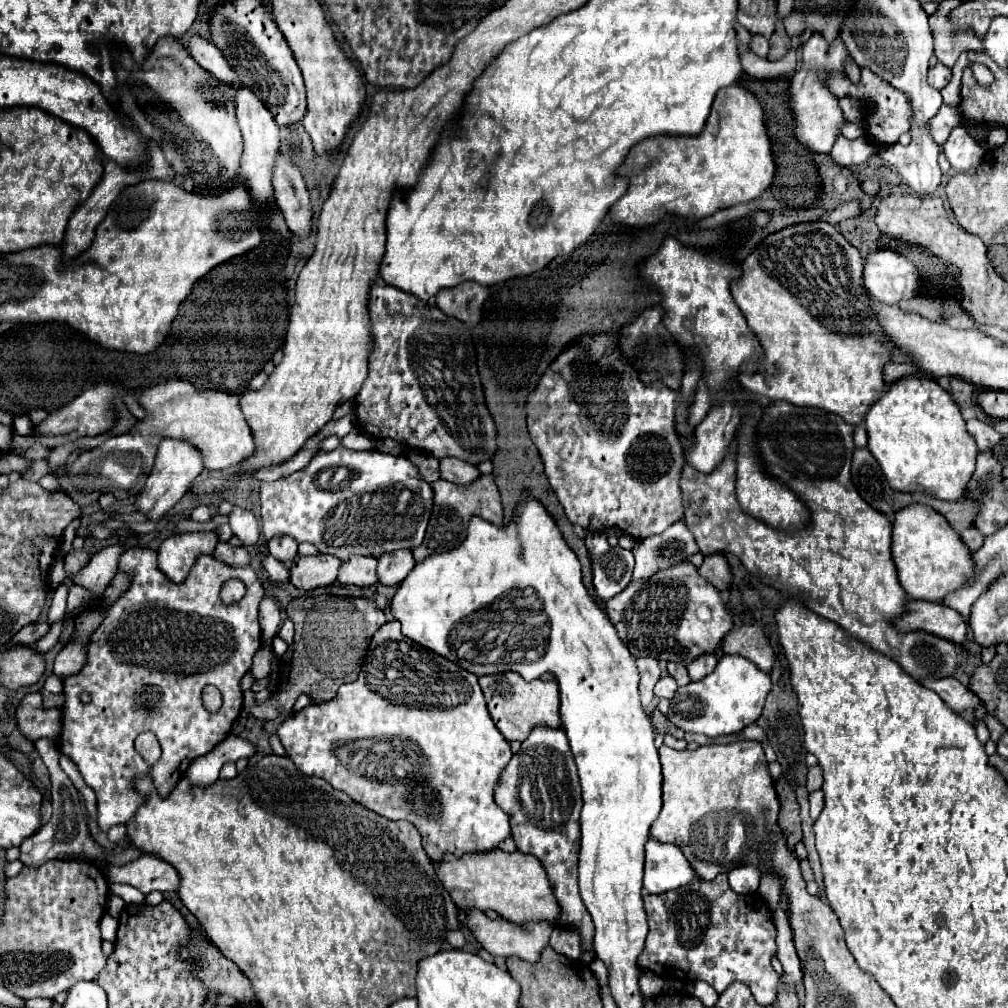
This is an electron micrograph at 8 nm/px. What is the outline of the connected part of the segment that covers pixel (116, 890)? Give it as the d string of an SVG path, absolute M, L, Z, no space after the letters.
M113 883L110 890L112 894L120 896L126 904L144 904L145 895L130 885Z

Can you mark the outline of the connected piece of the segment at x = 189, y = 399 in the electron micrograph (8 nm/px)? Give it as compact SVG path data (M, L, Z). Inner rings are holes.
M170 380L166 384L144 390L138 402L146 410L146 416L140 418L130 432L142 432L142 440L148 442L144 446L136 446L134 452L142 454L142 448L154 448L156 452L158 444L154 444L154 440L186 440L202 454L206 470L232 468L254 452L252 432L246 426L246 420L238 406L238 396L234 394L220 390L200 390L190 382Z

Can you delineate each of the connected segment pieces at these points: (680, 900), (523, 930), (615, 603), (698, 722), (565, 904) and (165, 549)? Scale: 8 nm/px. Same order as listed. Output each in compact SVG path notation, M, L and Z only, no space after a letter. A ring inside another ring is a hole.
M720 872L720 874L718 874L714 880L710 880L710 882L698 878L698 880L690 882L690 884L686 884L686 888L676 888L674 892L664 892L664 894L660 894L660 896L650 896L650 894L646 894L646 896L644 896L644 908L646 908L646 914L648 914L650 932L648 932L648 938L646 938L644 952L638 956L638 966L640 966L640 968L650 970L650 972L654 972L654 974L658 974L658 972L660 972L660 974L666 974L668 978L704 980L704 982L708 982L710 986L714 986L718 994L722 994L732 982L742 982L742 984L746 984L746 986L750 988L754 1000L756 1000L758 1004L770 1006L770 1004L774 1002L776 992L778 992L776 982L780 980L780 976L776 978L776 972L774 972L774 968L772 968L772 964L770 964L770 960L776 956L776 942L774 942L774 938L776 938L776 928L774 928L772 912L770 912L768 904L764 902L764 898L762 898L758 892L754 892L754 894L736 894L736 892L728 886L728 876L726 876L726 872Z
M460 910L458 912L458 918L460 918L460 924L466 926L474 940L484 948L488 950L492 956L502 956L502 958L508 958L508 956L518 956L522 960L528 960L528 962L536 962L540 958L540 952L544 950L544 946L548 946L548 940L550 940L550 934L552 934L552 924L548 922L524 922L524 924L512 924L504 918L496 918L496 920L490 920L482 910Z
M686 560L666 572L656 572L650 580L632 580L626 590L606 602L606 614L634 658L652 656L684 666L702 654L716 654L720 658L722 640L734 624L720 592L708 580L702 580L696 566ZM702 606L710 610L710 620L698 618L696 612Z
M722 656L712 674L700 682L690 682L676 690L672 698L672 724L684 732L696 732L710 738L738 734L754 724L764 708L766 696L772 690L772 680L756 664L742 656Z
M548 726L534 728L532 734L522 742L520 752L514 754L508 766L502 770L500 782L494 788L496 804L510 816L512 838L516 848L520 852L536 856L546 870L554 898L560 906L560 918L556 920L556 926L572 930L580 936L580 960L590 964L596 958L596 952L592 948L594 926L578 892L578 820L582 810L582 796L574 756L570 752L564 730L554 730Z
M180 532L166 538L158 548L158 568L174 582L186 580L198 556L214 552L218 538L214 532Z

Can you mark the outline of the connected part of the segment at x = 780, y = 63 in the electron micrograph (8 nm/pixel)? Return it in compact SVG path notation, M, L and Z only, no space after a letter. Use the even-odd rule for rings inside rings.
M792 47L785 57L775 62L760 58L754 52L742 52L740 62L742 62L742 68L746 70L746 74L750 74L754 78L776 78L796 67L796 48Z

